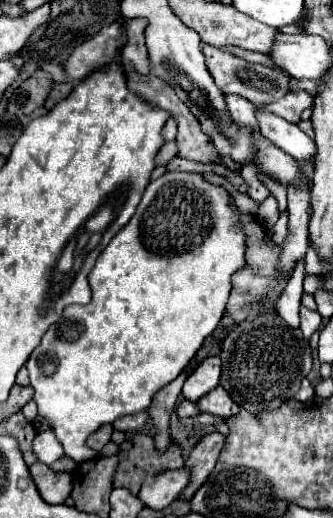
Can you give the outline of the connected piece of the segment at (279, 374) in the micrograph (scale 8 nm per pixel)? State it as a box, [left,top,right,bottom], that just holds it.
[221,314,311,414]

